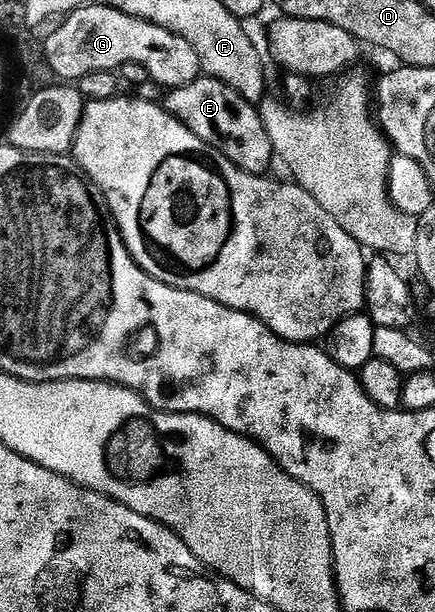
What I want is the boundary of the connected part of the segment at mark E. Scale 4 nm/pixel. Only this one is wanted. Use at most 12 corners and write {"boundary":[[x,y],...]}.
{"boundary":[[210,76],[168,112],[238,168],[269,172],[260,109]]}

